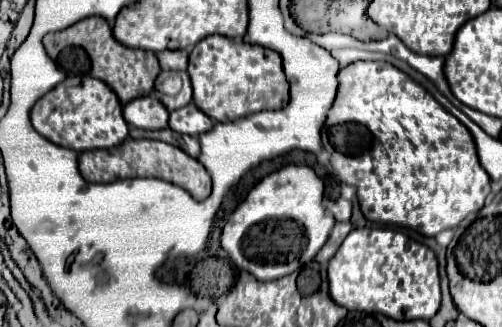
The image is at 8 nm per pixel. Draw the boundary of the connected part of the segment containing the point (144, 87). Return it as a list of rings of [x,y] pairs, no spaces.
[[[88,17],[78,21],[76,25],[58,31],[58,33],[48,33],[44,37],[44,47],[48,57],[68,75],[90,75],[100,81],[104,81],[116,97],[120,97],[120,103],[126,105],[134,97],[148,95],[154,89],[154,79],[160,73],[158,59],[152,51],[142,51],[142,49],[128,49],[120,45],[112,37],[112,29],[102,17]]]

